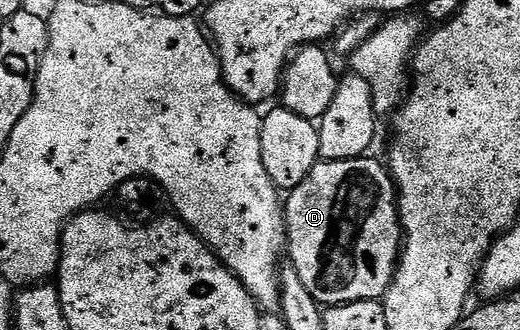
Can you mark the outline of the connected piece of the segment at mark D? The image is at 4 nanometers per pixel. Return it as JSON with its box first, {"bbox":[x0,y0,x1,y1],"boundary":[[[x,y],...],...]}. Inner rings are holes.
{"bbox":[284,159,404,306],"boundary":[[[370,159],[341,160],[340,162],[322,160],[314,165],[314,168],[308,174],[308,178],[304,178],[304,182],[300,182],[300,186],[289,189],[287,196],[290,197],[285,197],[284,200],[289,263],[296,270],[296,274],[300,274],[300,282],[304,282],[308,294],[312,294],[312,298],[316,298],[316,302],[323,306],[351,304],[361,300],[382,300],[394,280],[395,270],[398,269],[398,257],[402,255],[402,242],[404,239],[402,222],[398,219],[398,189],[394,183],[394,177],[390,175],[389,167],[383,161],[381,164],[378,160]]]}

